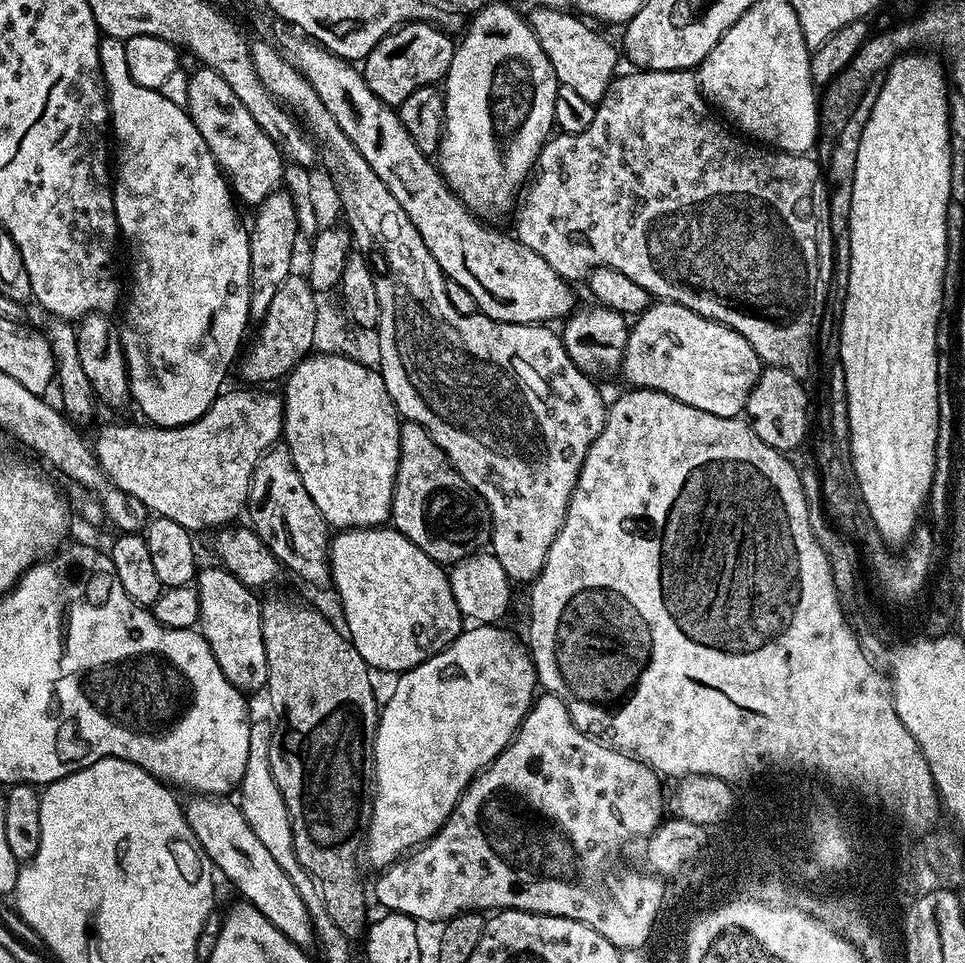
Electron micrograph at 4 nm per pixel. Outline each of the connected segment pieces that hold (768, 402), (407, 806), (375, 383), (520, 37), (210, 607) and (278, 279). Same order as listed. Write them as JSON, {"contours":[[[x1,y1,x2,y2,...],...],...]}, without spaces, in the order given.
{"contours":[[[765,367,758,382,748,396,746,419,754,434,766,442,766,446,779,452,792,454,808,432,808,396,804,393,801,377,790,374,785,368]],[[496,624,465,627,454,642,409,672,399,673,395,680,396,685,388,701,385,704,383,701,376,721,372,817,362,849,367,863,369,860,376,870,391,867,426,843,447,822,468,785,516,737,538,692,536,668,527,647,516,644,515,638]],[[309,354,288,373,282,387,282,440,294,458,302,486,306,486,306,494,314,498,314,506,318,506,324,521,336,530,387,525,392,515,402,420,392,405,379,371,346,356]],[[490,2,485,8,481,8,479,12,475,13,471,17,472,25,468,28,468,33,464,36,464,41,459,41,456,44,456,53,454,54,454,58,450,62,450,66,448,67,448,75,444,77,442,81,442,91,444,93,444,136,440,139,440,150,438,153,438,167,440,169,440,174,443,176,446,183,448,183,449,188,451,188,453,194,460,199,467,206,467,208,471,208,473,212,479,214,484,218,492,218,488,216,504,216,513,211,514,201,521,195,522,189,529,183,530,173,535,169,536,159,540,156,540,151,544,148,544,143,553,135,554,132,554,98,556,97,556,90,558,87,558,81,556,79,556,75,554,74,554,70,552,69,552,63,550,62,550,58,546,58,546,54,542,50,542,46,538,42,538,38,532,32,531,26,529,26,527,19,515,7,511,8,508,4,496,4,496,2]],[[223,566,216,568,199,569,198,575,194,581,194,587,198,594,200,603,200,618,198,621,199,631,202,633,222,674,239,692,251,694,265,687,268,683,268,671,266,670,266,646,262,642,262,622,260,621,261,601,256,600,257,593,253,589,246,587,238,577]],[[285,190,271,192,255,209,256,217,250,223,248,245,250,246,250,306,248,315,253,321,263,320,266,310,270,310,270,302,274,294,278,294,278,286,293,275,291,254,296,245,294,236,298,231,296,225,296,204,292,196]]]}

